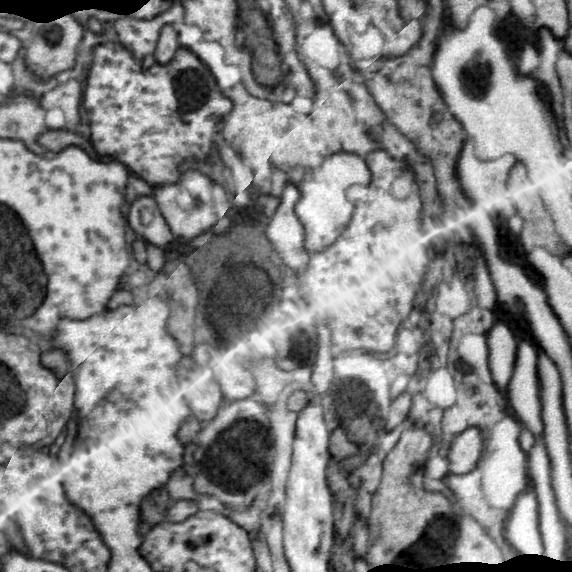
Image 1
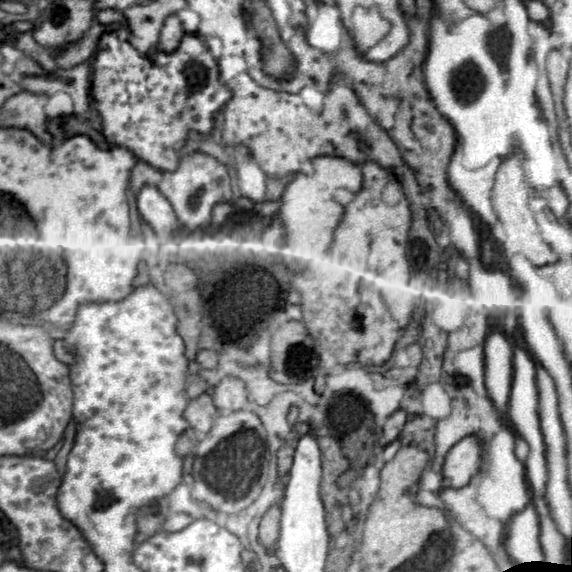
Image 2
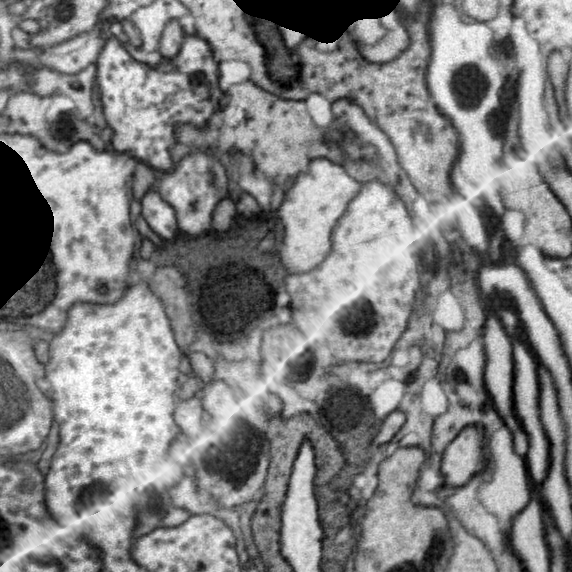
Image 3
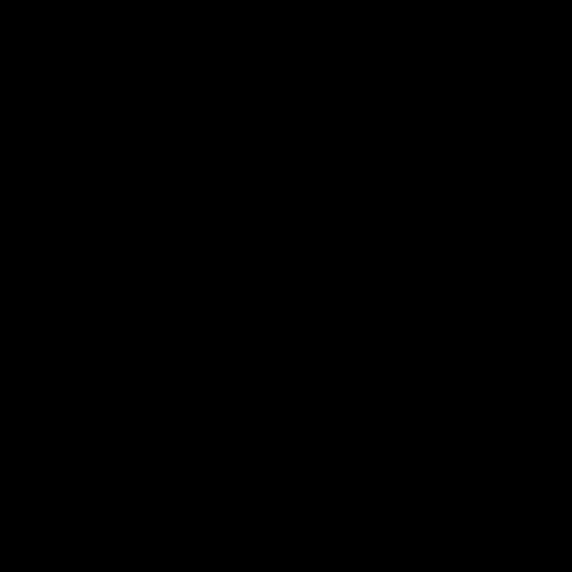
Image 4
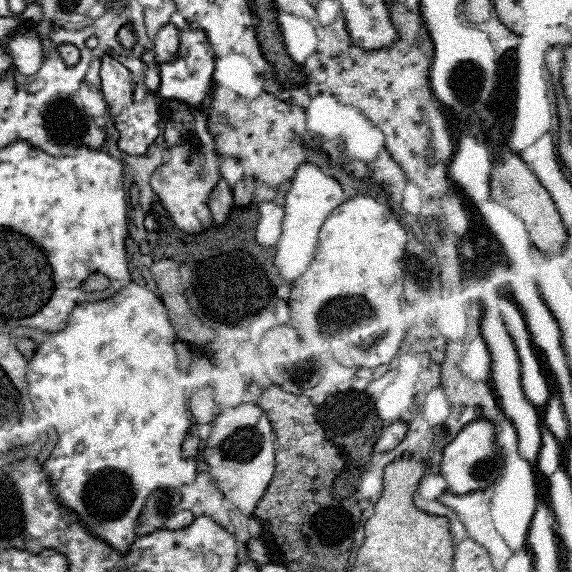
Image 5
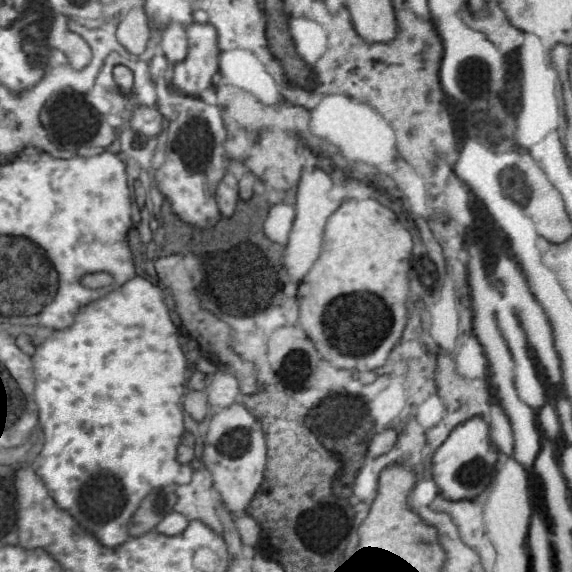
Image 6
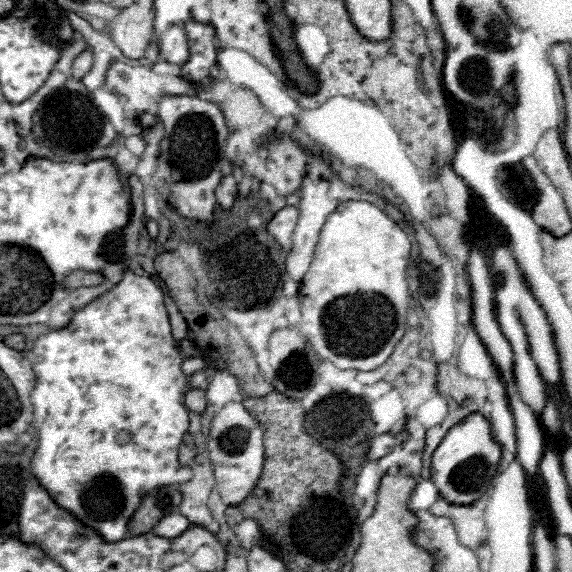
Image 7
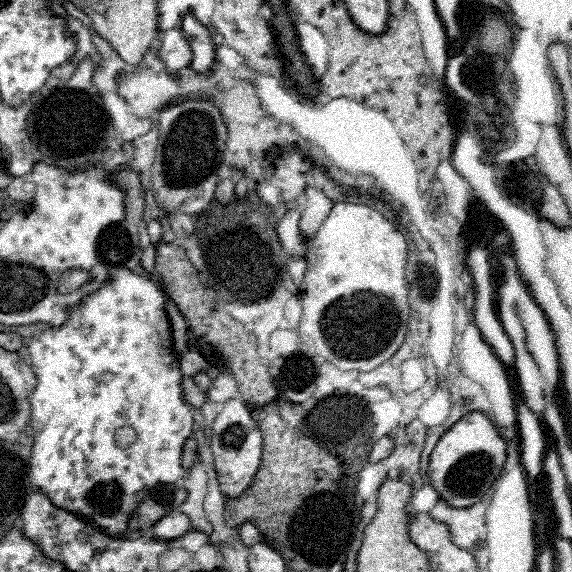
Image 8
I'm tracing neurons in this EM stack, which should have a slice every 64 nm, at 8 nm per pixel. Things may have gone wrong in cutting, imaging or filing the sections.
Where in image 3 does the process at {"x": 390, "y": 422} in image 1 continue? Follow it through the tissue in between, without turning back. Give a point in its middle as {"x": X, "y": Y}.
{"x": 392, "y": 425}

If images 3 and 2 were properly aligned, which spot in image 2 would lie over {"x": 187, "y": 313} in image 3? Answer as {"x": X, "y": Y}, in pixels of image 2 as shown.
{"x": 198, "y": 310}

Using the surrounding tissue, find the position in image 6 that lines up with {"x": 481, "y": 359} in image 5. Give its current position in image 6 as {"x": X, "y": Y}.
{"x": 474, "y": 361}

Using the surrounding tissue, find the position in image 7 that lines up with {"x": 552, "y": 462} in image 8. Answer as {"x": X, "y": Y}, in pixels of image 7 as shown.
{"x": 552, "y": 462}

